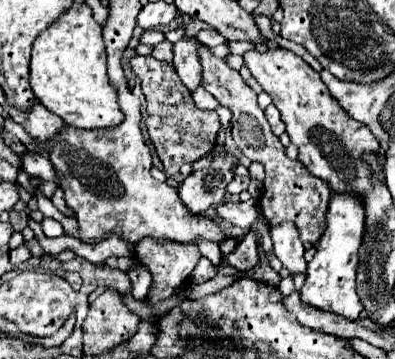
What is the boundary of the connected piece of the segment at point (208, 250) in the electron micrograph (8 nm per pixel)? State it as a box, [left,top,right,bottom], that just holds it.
[198,240,222,269]

